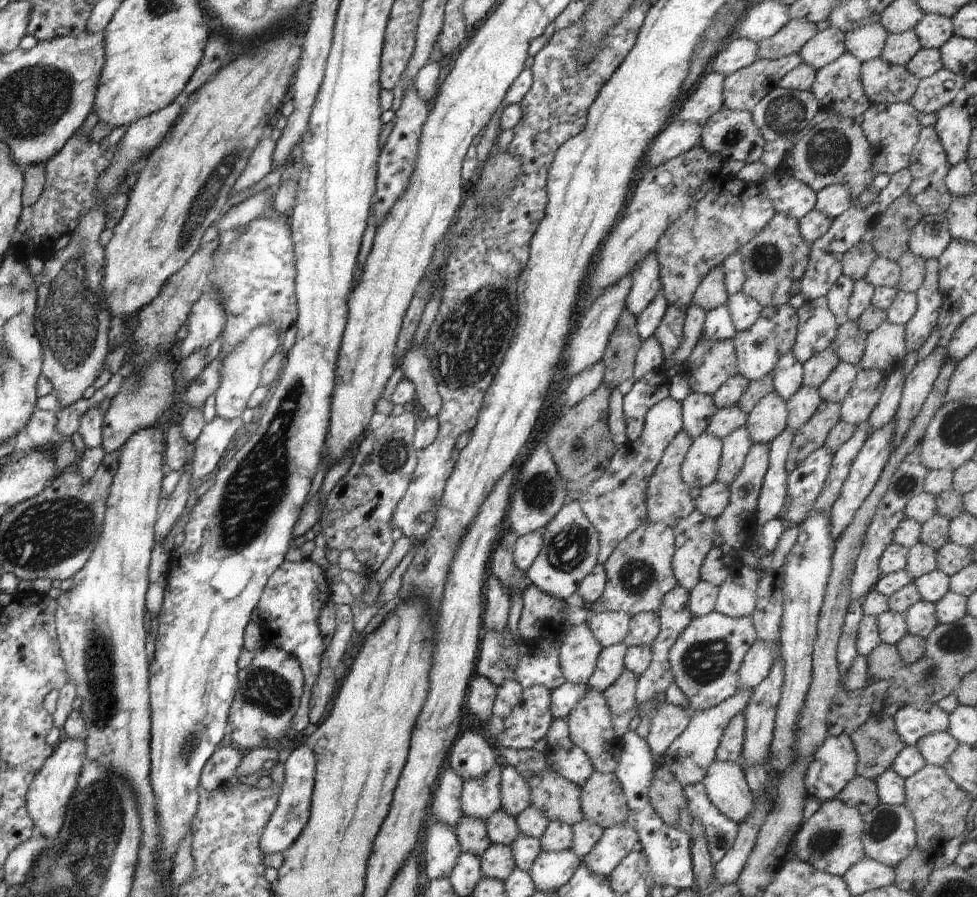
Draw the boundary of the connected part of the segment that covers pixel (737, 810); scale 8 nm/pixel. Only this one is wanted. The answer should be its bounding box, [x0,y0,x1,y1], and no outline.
[703,761,755,821]

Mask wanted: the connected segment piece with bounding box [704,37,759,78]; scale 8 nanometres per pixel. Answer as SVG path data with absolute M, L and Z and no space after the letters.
M730 38L707 64L704 74L714 71L723 74L726 78L733 72L756 62L759 59L757 48L758 45L750 39Z

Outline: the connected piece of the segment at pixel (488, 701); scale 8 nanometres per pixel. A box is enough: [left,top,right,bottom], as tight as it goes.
[468,674,497,722]

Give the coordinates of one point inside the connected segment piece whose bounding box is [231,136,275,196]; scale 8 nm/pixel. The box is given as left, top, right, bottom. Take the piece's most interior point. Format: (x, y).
(260, 161)

